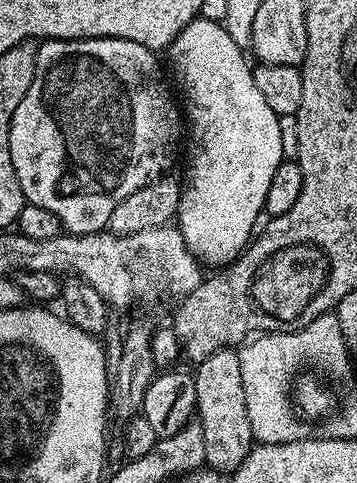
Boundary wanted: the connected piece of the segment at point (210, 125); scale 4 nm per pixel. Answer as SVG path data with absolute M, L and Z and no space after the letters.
M202 16L196 17L194 21L190 21L189 24L183 28L181 35L177 35L177 39L173 39L173 43L169 50L169 56L171 56L171 69L175 72L176 82L174 81L174 84L177 86L177 89L177 84L179 84L180 90L178 89L178 92L181 94L181 97L181 92L183 92L183 97L187 100L187 109L185 105L185 125L189 130L189 137L191 133L192 141L191 162L187 165L187 185L185 181L185 184L182 186L183 194L179 200L177 227L185 239L189 251L200 263L207 267L210 267L210 265L219 265L215 267L226 267L238 258L239 254L247 248L249 242L252 240L253 234L260 224L259 213L261 217L261 214L264 212L263 204L265 203L265 195L269 195L269 183L273 179L273 171L277 171L277 167L285 160L283 155L283 144L281 143L281 127L279 126L281 119L274 111L272 111L269 107L269 103L265 103L265 98L262 97L261 91L257 88L253 65L249 60L248 54L245 52L244 46L233 43L233 39L229 36L229 31L222 23L211 21Z

